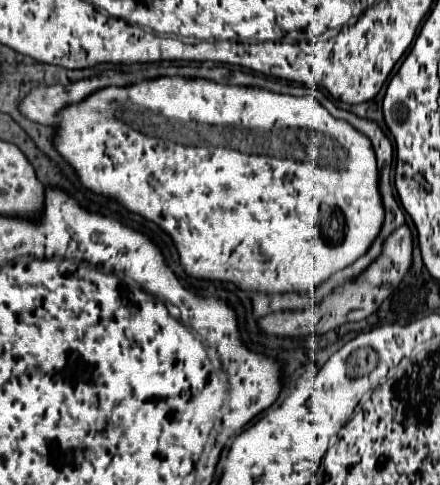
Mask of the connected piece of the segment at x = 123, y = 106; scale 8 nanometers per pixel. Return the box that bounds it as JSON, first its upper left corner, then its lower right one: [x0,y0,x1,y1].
[53,77,383,293]

